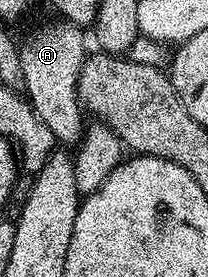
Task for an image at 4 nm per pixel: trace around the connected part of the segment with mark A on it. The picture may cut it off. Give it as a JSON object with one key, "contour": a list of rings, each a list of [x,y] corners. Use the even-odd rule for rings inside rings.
{"contour":[[[57,19],[38,26],[19,46],[21,65],[23,71],[24,88],[27,100],[33,108],[37,118],[48,125],[55,138],[62,142],[70,137],[79,138],[86,126],[83,119],[83,106],[77,93],[77,85],[80,81],[81,65],[86,58],[84,51],[83,31],[77,24],[72,24],[65,19]]]}

